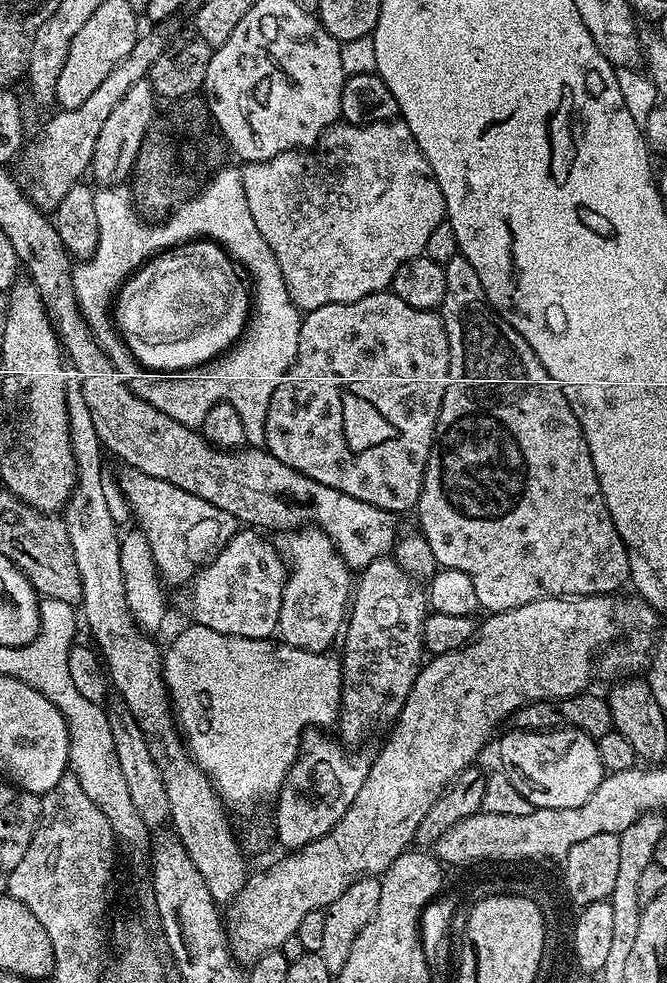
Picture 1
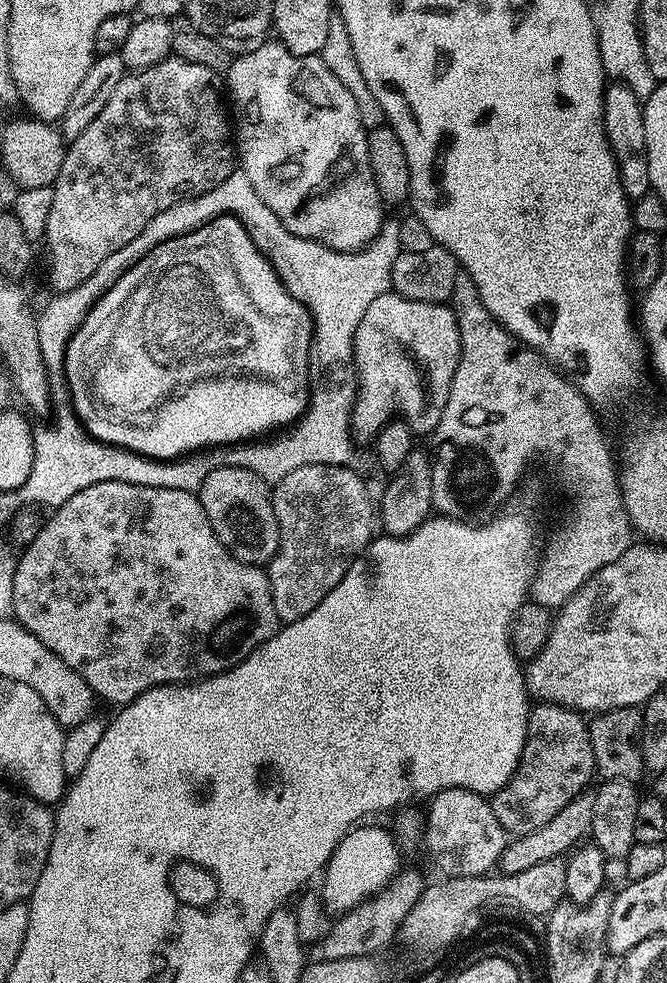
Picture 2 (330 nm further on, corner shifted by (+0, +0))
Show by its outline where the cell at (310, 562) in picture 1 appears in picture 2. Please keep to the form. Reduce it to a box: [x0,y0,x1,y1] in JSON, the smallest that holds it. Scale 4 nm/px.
[266,464,376,623]

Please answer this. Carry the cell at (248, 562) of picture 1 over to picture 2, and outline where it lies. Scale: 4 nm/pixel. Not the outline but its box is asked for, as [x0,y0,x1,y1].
[12,482,278,706]

